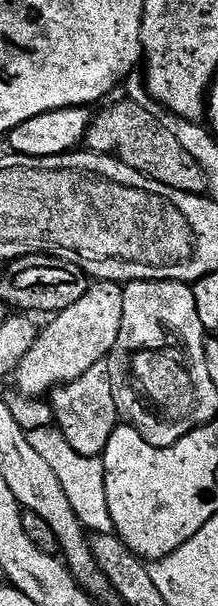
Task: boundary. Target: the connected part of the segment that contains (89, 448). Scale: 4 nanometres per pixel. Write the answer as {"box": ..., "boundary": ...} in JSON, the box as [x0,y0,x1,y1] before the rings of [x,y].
{"box":[49,362,121,457],"boundary":[[[109,362],[93,365],[89,373],[81,373],[81,377],[77,377],[73,382],[56,387],[50,392],[49,402],[55,413],[57,429],[73,445],[73,449],[77,449],[77,453],[85,457],[102,456],[109,445],[109,437],[113,437],[115,428],[121,423],[115,400],[115,386],[111,383],[109,373]]]}

